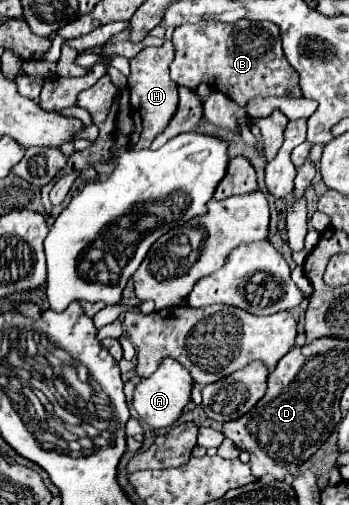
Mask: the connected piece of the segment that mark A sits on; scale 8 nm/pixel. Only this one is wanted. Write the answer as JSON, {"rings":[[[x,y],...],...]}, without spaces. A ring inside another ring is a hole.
{"rings":[[[165,357],[151,377],[145,377],[137,383],[133,391],[133,409],[153,429],[171,427],[181,417],[187,401],[191,399],[191,389],[193,389],[193,377],[189,375],[189,371],[177,359]]]}

